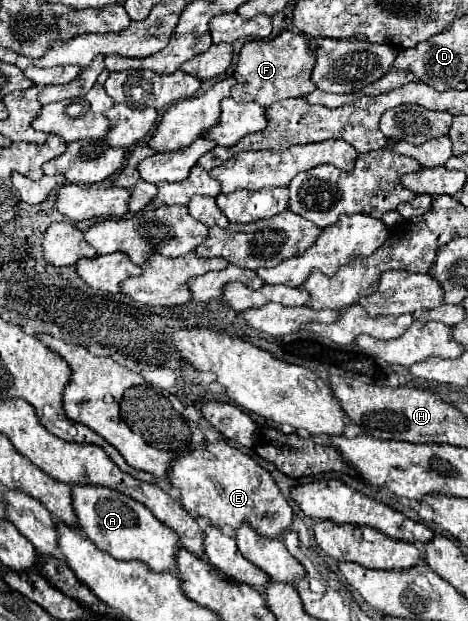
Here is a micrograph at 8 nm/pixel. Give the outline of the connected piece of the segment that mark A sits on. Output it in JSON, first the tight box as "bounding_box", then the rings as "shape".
{"bounding_box":[72,485,178,571],"shape":[[[74,485],[72,505],[78,517],[78,527],[94,541],[102,551],[120,561],[142,561],[152,571],[174,571],[178,553],[178,535],[162,525],[146,505],[100,485]]]}

